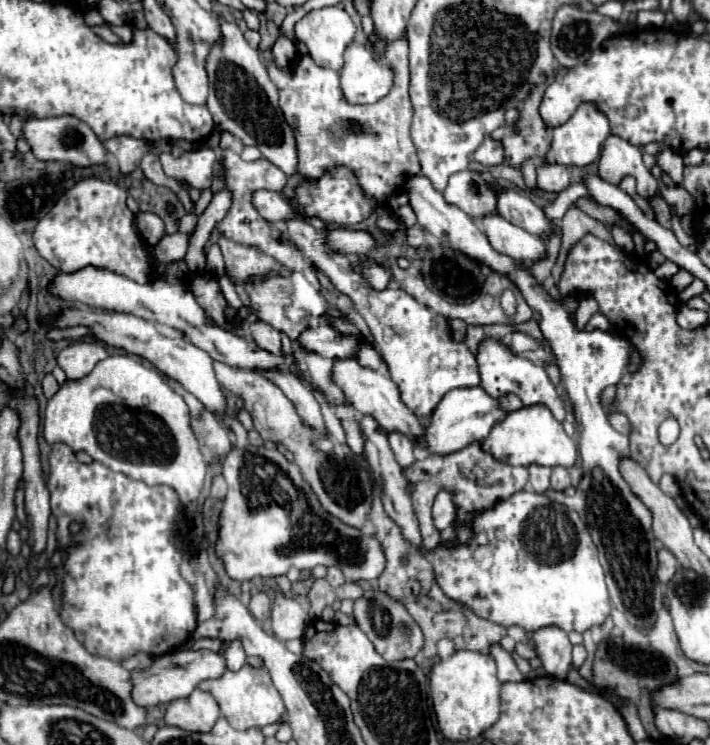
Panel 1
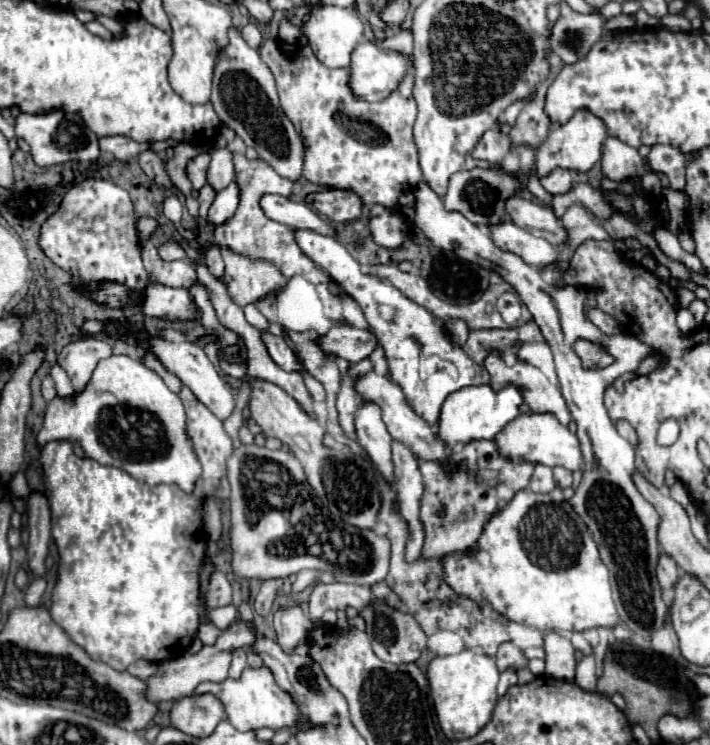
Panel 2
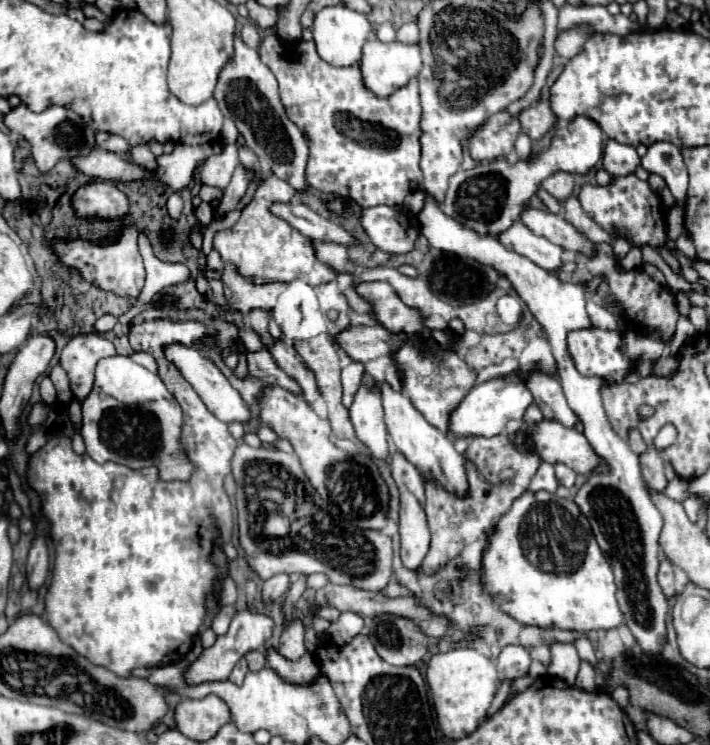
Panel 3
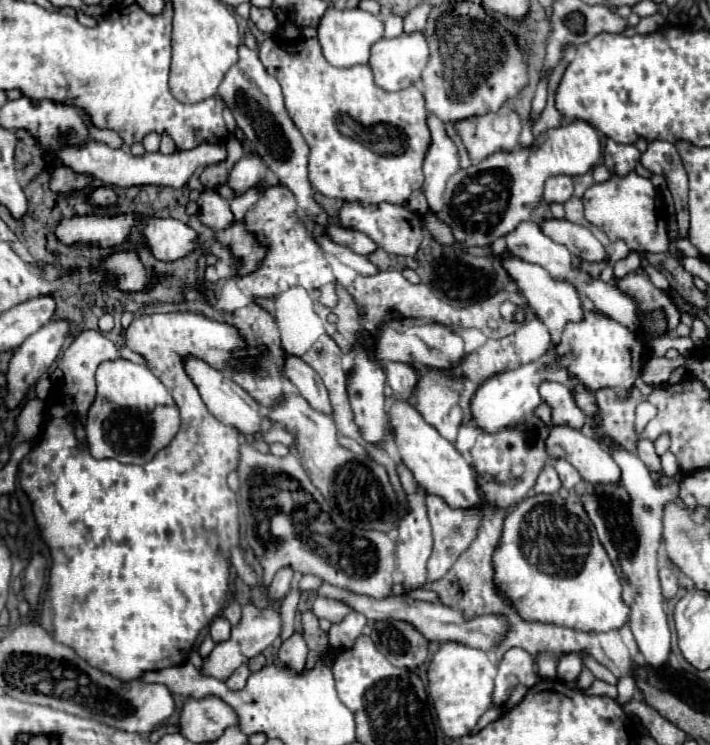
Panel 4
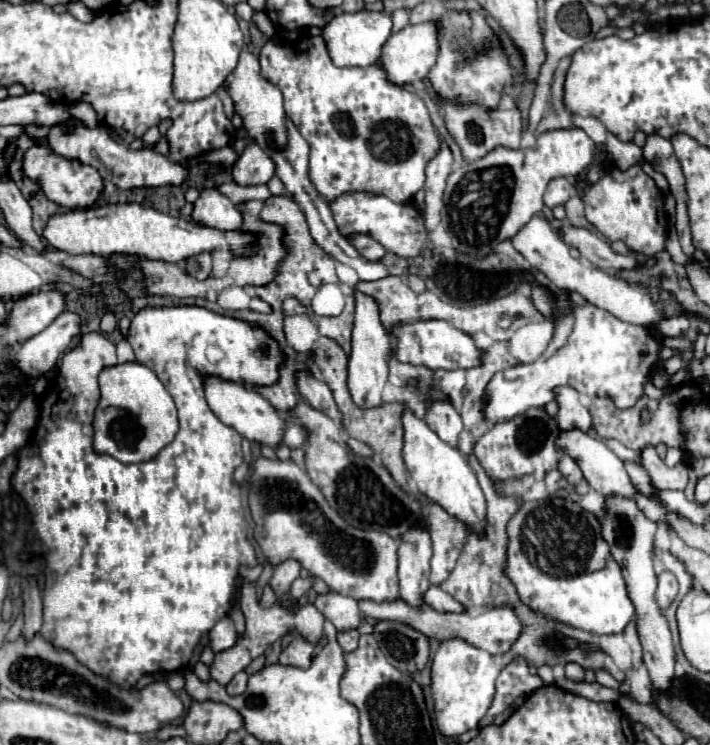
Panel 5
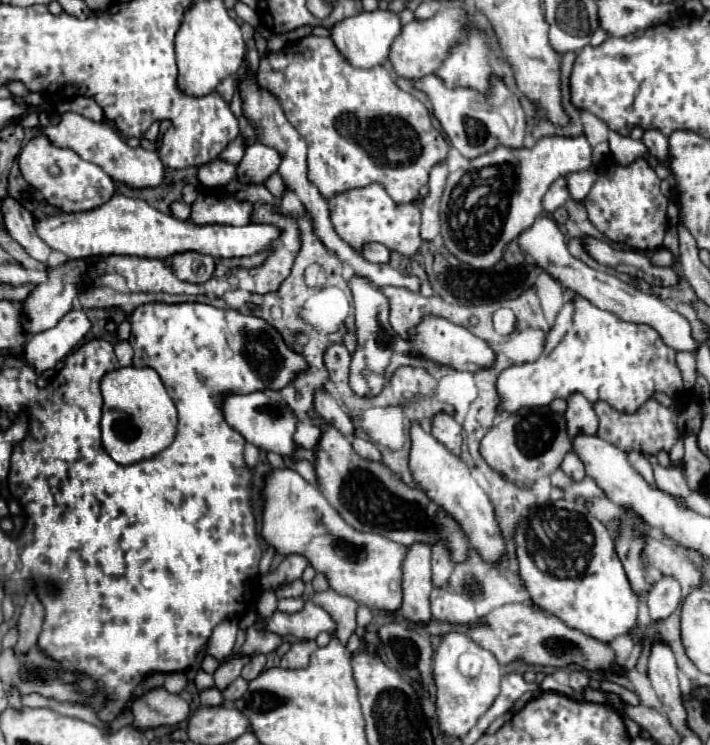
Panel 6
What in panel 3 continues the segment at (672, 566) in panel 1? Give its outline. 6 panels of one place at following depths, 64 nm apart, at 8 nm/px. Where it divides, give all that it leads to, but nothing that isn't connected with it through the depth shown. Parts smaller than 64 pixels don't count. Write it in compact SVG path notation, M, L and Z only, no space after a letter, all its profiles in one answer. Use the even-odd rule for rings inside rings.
M662 560L660 562L660 570L658 570L658 582L664 590L666 596L674 596L674 568L670 560Z

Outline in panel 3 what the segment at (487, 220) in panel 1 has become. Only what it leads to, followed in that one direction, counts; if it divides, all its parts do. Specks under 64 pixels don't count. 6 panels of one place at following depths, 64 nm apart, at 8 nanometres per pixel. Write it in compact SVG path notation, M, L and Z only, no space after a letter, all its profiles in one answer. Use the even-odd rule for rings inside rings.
M516 222L512 224L512 228L500 232L498 240L500 244L504 244L504 248L514 250L520 256L526 256L544 270L554 272L562 266L562 258L560 258L562 248L552 244L544 236L534 236L522 222Z

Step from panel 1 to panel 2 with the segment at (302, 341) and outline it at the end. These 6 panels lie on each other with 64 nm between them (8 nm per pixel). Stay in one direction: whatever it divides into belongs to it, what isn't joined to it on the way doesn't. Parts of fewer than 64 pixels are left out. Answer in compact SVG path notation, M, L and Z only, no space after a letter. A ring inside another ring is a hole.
M334 324L324 336L320 336L320 344L324 344L324 352L332 352L332 356L348 360L350 364L370 356L378 346L372 332L356 330L348 324Z

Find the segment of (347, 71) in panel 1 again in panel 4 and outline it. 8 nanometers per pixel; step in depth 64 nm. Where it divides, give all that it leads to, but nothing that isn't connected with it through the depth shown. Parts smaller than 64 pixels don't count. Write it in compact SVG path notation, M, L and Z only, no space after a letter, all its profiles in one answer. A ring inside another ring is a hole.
M422 32L416 34L402 34L392 40L378 40L372 44L372 56L368 60L368 66L372 68L374 80L378 88L384 88L386 92L396 92L402 88L408 88L410 84L418 82L422 76L422 70L428 62L428 42Z

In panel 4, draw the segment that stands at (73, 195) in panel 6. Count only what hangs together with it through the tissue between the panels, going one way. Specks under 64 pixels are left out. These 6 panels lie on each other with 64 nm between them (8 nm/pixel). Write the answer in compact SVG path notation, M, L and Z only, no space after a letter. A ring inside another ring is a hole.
M60 166L56 170L52 170L52 180L50 180L50 188L54 192L72 192L72 190L84 190L86 186L92 186L92 178L84 176L84 174L76 174L74 170Z

